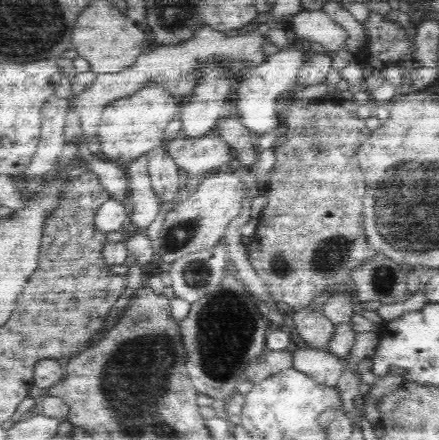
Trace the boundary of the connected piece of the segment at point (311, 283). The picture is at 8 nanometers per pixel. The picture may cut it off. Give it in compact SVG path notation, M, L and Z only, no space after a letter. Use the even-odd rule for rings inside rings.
M292 93L282 95L282 97L277 99L275 103L275 108L277 113L282 115L284 123L286 123L286 139L284 143L280 143L276 149L274 149L274 155L276 155L276 163L274 163L272 168L272 177L267 184L263 184L261 189L268 190L268 205L262 210L259 216L259 225L256 229L256 233L250 238L250 243L247 245L247 255L252 267L255 269L258 277L264 281L264 285L268 287L268 293L270 299L273 300L273 304L277 301L286 302L290 309L298 309L308 306L318 295L324 295L324 293L329 293L330 296L334 293L351 289L352 281L352 269L364 265L366 261L374 259L376 257L376 249L369 243L366 237L365 229L363 226L363 207L362 207L362 197L366 193L366 185L364 185L364 177L362 177L362 171L356 163L356 153L358 153L358 147L368 139L371 131L366 126L365 119L360 119L356 113L347 111L341 104L341 101L325 99L311 100L304 102L302 104L298 103L298 100L291 97Z

